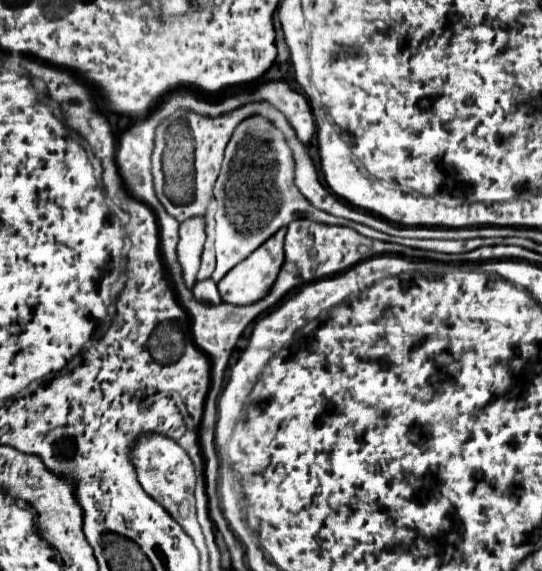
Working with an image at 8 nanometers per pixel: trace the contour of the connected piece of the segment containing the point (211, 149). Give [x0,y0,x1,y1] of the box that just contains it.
[156,102,290,234]

